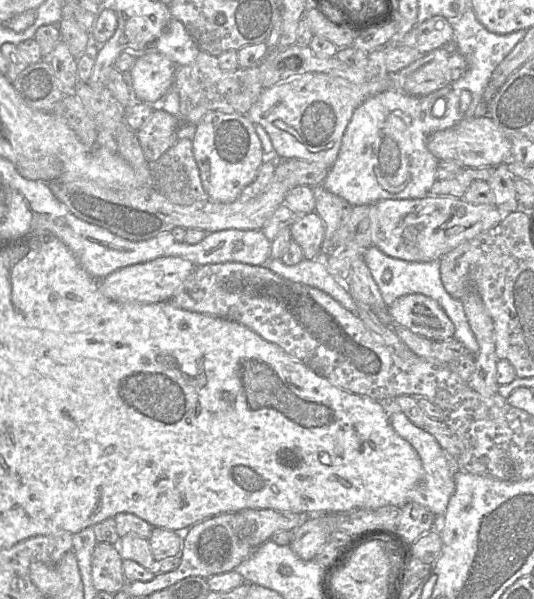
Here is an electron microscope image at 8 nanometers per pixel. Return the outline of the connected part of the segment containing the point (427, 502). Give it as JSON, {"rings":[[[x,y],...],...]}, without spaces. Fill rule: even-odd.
{"rings":[[[392,406],[389,422],[395,432],[416,450],[422,463],[423,476],[408,493],[408,502],[418,503],[431,510],[436,517],[443,517],[449,500],[455,491],[456,458],[450,457],[431,434],[416,427],[404,413],[399,410],[392,410]]]}

